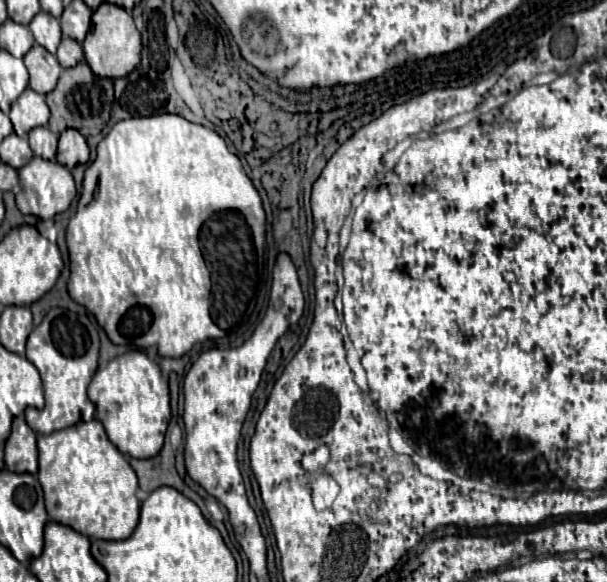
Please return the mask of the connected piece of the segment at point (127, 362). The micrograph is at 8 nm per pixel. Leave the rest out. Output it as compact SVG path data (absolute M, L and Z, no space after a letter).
M141 350L125 352L113 358L103 370L97 370L89 384L89 398L95 404L95 418L105 426L109 440L133 458L155 456L165 438L169 410L169 388L159 366Z

